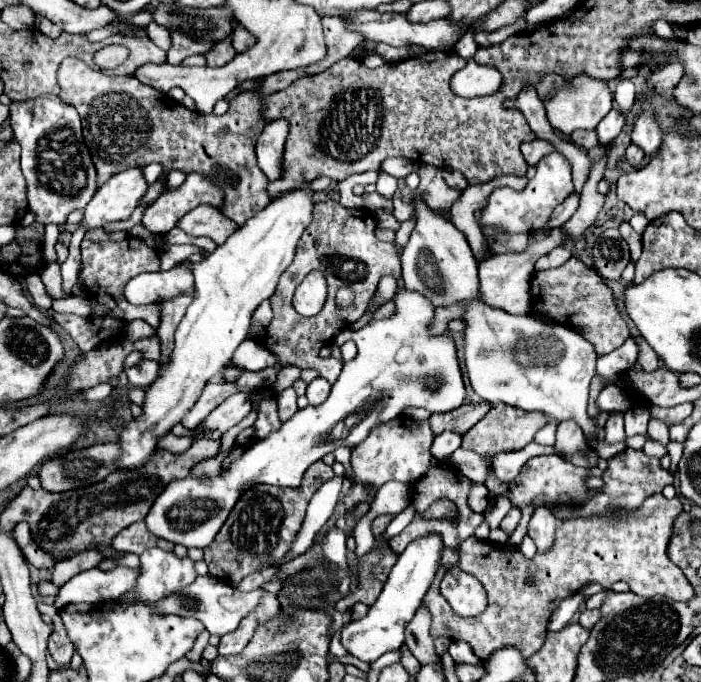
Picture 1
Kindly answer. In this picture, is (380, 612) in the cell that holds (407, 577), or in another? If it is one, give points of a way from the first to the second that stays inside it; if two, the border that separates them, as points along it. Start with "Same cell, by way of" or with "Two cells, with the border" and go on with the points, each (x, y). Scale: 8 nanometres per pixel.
Same cell, by way of (397, 595)

